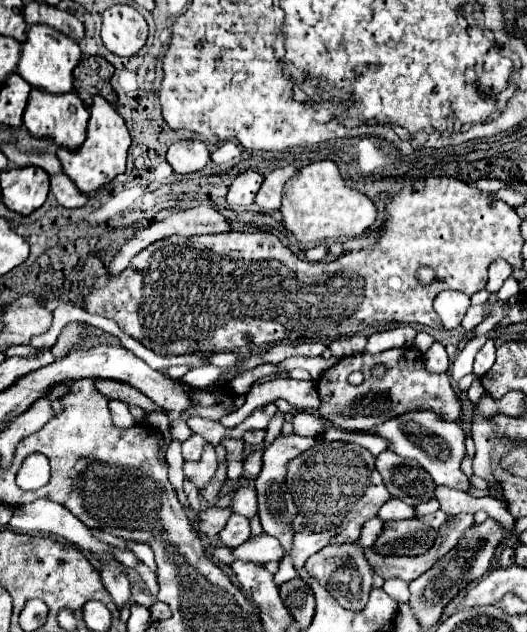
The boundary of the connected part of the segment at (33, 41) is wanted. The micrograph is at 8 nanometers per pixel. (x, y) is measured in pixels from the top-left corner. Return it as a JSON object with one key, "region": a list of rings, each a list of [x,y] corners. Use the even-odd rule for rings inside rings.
{"region":[[[34,25],[28,27],[26,41],[22,45],[22,57],[18,61],[18,75],[26,79],[32,87],[44,89],[48,93],[68,93],[72,91],[72,71],[82,59],[80,45],[74,39],[66,39],[66,35],[54,31],[52,27]]]}

